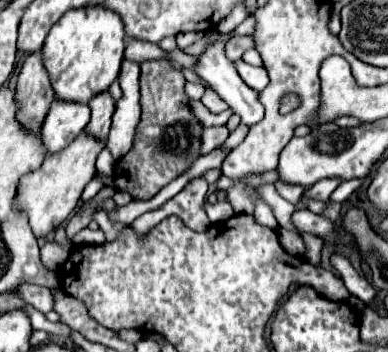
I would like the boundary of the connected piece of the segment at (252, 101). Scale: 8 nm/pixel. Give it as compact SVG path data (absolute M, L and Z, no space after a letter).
M218 37L210 43L210 47L200 55L198 59L198 65L196 65L196 73L206 81L210 83L210 87L220 95L220 99L224 99L228 103L228 107L242 119L244 125L256 125L258 121L264 119L264 107L260 103L260 95L250 89L238 75L236 67L232 61L226 59L224 55L224 43L228 41L228 37Z

